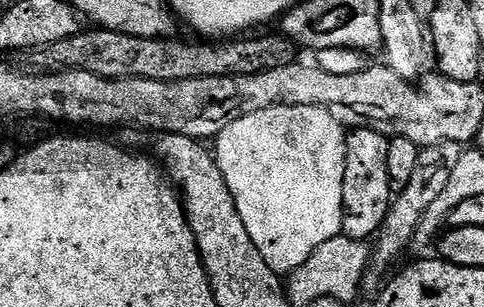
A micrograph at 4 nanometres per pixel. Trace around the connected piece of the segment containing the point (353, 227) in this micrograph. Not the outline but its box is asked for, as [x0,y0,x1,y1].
[343,128,391,242]

